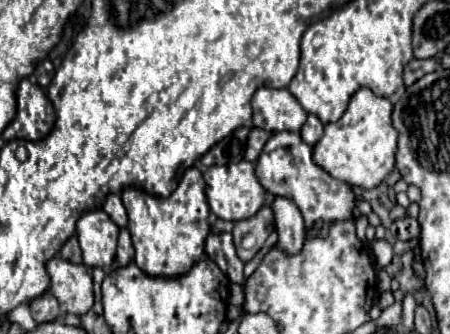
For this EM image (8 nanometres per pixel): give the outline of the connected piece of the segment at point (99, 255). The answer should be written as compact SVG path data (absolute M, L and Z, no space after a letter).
M92 210L80 216L76 236L82 248L84 264L90 268L110 266L116 256L118 226L106 216L104 210Z

